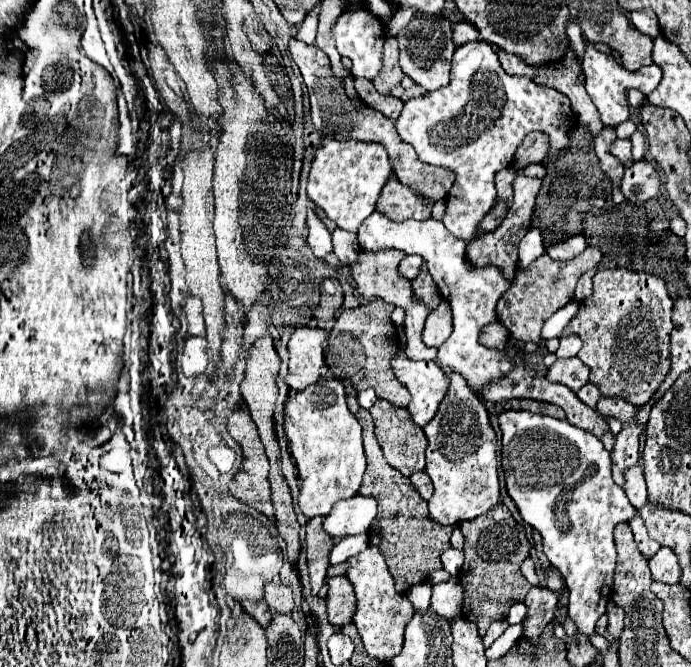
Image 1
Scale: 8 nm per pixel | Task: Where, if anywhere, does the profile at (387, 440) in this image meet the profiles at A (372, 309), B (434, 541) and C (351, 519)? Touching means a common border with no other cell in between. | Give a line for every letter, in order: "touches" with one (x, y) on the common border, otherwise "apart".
A: touches (392, 403)
B: touches (382, 449)
C: apart

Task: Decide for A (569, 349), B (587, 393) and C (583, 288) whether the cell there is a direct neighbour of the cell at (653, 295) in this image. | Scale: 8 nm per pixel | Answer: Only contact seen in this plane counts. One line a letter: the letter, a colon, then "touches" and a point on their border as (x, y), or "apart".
A: touches (579, 337)
B: touches (596, 386)
C: touches (589, 296)

